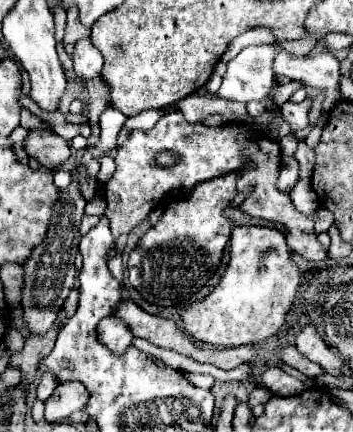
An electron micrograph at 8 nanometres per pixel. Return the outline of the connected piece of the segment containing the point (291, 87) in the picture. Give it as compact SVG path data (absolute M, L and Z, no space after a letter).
M290 81L286 84L280 85L274 93L274 102L278 106L282 106L287 102L295 91L304 88L305 86L299 81Z

